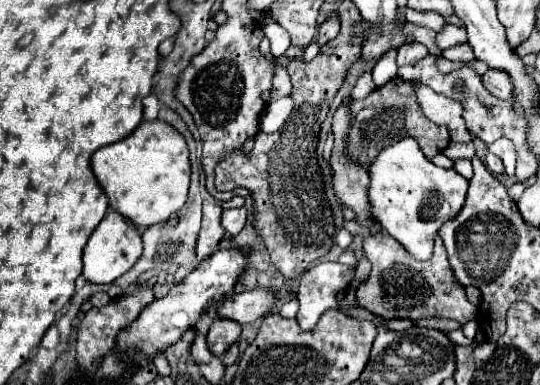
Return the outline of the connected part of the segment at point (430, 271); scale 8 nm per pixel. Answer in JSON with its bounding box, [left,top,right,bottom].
[356,232,478,324]

